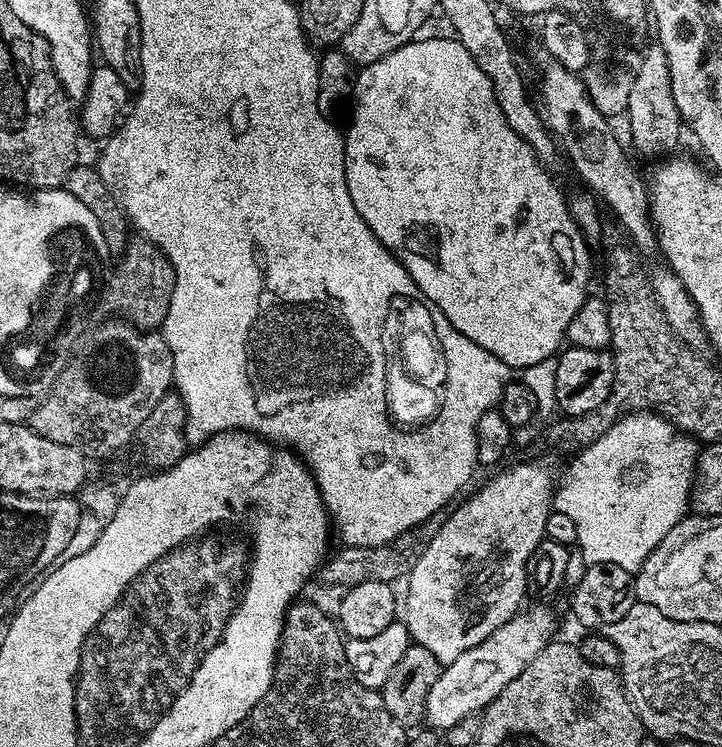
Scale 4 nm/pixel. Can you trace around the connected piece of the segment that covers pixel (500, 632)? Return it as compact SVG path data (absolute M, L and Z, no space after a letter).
M536 604L532 609L521 610L512 616L490 638L478 642L478 646L470 646L466 654L458 654L454 662L443 665L438 682L430 686L430 694L426 696L424 720L427 727L433 730L447 730L454 722L462 722L462 718L477 715L488 707L542 650L553 643L552 630L556 626L556 618L548 608Z

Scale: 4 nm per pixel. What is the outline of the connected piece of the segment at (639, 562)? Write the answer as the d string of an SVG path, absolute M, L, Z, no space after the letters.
M630 412L621 415L619 420L614 421L610 426L610 430L606 430L606 434L602 434L602 438L598 438L592 444L579 449L575 453L576 456L568 464L568 469L564 472L564 477L559 477L558 483L554 488L552 497L552 507L555 511L567 514L574 521L574 530L576 531L575 547L580 548L580 556L585 560L585 565L596 563L614 563L623 570L635 574L640 571L642 565L646 562L646 558L653 550L660 545L662 538L666 538L666 534L670 534L670 530L674 530L674 526L679 520L684 519L690 508L692 498L692 481L696 478L696 457L698 455L698 444L693 437L687 432L681 432L680 429L665 420L663 416L658 416L654 412Z

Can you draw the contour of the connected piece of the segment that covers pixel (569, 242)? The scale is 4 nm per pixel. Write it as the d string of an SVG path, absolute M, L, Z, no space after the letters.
M414 38L409 44L386 54L373 64L363 65L355 73L352 86L352 121L344 137L344 169L346 186L354 202L354 210L362 214L362 222L374 230L374 234L402 262L409 278L422 290L426 299L470 342L478 342L482 350L494 354L510 370L523 370L543 360L551 360L561 351L570 326L570 318L578 314L578 306L590 295L588 289L588 255L590 249L578 226L571 217L571 210L565 199L561 185L554 179L553 173L544 168L536 159L535 150L510 128L498 102L495 101L494 86L491 78L483 72L466 48L458 39L420 40Z

